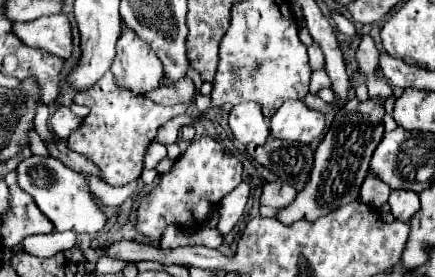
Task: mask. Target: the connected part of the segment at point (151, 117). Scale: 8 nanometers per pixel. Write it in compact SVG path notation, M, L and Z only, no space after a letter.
M109 70L93 90L75 94L73 102L85 102L91 110L81 126L69 136L69 148L91 158L99 168L107 184L125 186L139 178L143 170L143 156L147 146L155 140L157 130L177 114L183 114L189 106L157 106L145 96L131 94L131 90L117 86L113 72Z

